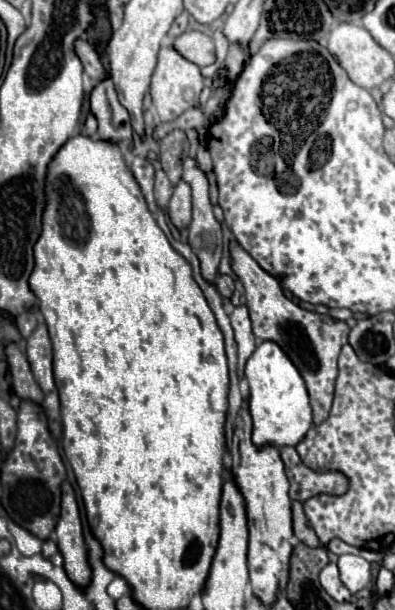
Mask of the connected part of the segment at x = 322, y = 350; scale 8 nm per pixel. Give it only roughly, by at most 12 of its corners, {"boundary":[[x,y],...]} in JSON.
{"boundary":[[236,242],[252,332],[306,380],[314,422],[328,418],[350,326],[300,308]]}

